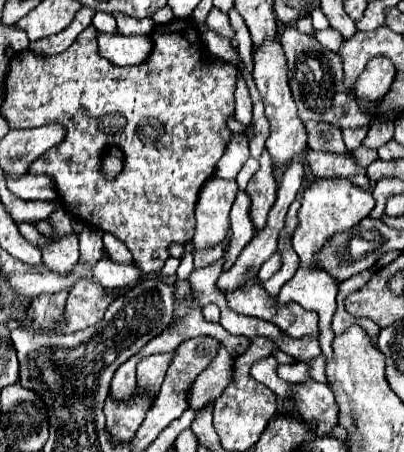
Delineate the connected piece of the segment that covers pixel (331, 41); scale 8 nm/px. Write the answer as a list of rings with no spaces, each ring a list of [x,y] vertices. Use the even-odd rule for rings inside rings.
[[[323,29],[323,31],[315,31],[315,37],[321,41],[321,45],[325,47],[325,49],[329,49],[329,51],[337,51],[339,47],[341,47],[341,43],[343,43],[343,37],[337,33],[337,31],[333,31],[333,29]]]

